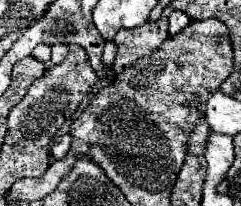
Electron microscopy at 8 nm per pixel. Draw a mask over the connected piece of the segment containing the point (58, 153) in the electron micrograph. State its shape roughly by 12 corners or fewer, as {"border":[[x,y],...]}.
{"border":[[70,134],[52,144],[52,156],[64,158],[70,150]]}

